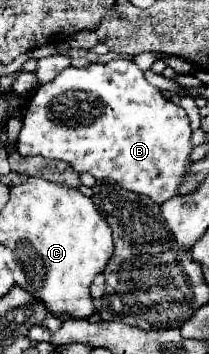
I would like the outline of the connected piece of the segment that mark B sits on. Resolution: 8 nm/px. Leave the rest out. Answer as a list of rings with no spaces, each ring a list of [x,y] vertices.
[[[117,58],[107,64],[89,64],[87,68],[69,66],[53,82],[39,86],[23,116],[17,150],[23,158],[59,158],[77,172],[91,172],[95,178],[111,178],[131,192],[149,196],[159,206],[179,194],[181,184],[193,168],[191,126],[185,110],[163,98],[161,90],[151,86],[135,62],[127,58]]]

